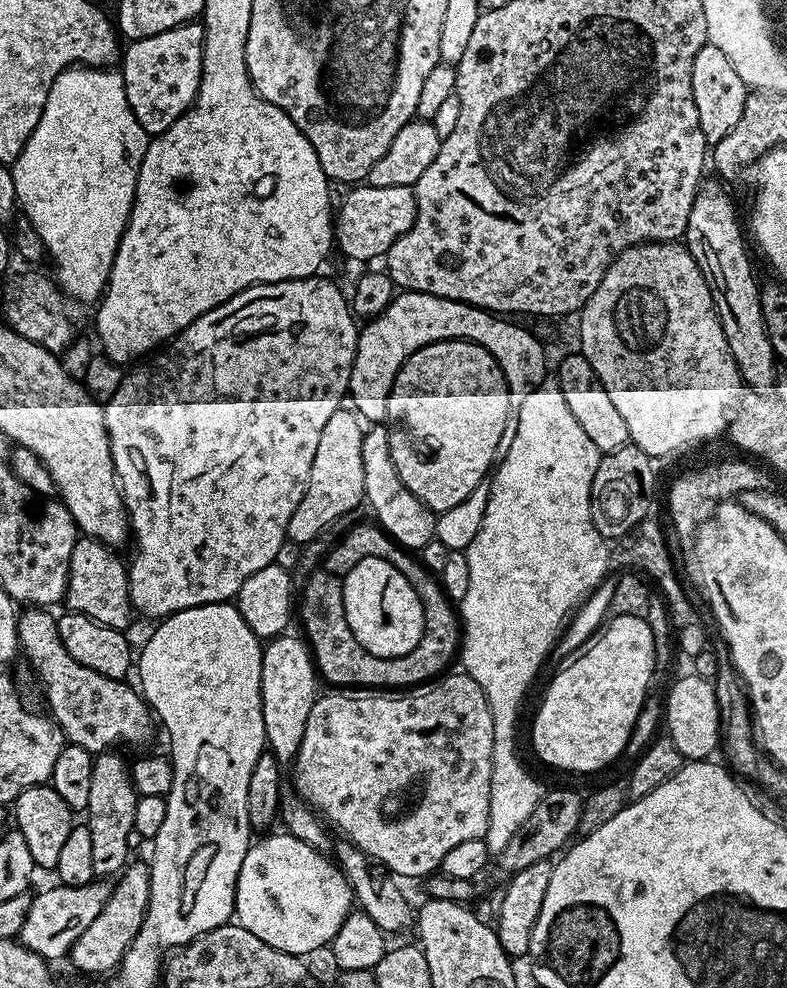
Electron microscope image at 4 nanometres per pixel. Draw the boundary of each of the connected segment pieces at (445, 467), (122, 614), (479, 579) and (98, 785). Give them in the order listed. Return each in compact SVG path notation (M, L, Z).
M439 340L414 354L410 354L410 358L398 370L396 381L390 390L390 398L388 399L388 449L390 450L390 458L398 470L398 478L402 478L406 490L410 490L410 494L414 494L420 499L431 512L439 514L451 508L459 508L461 502L470 494L470 490L474 490L474 486L478 486L478 482L485 480L493 471L498 460L498 453L505 443L513 412L514 400L508 394L508 384L504 381L502 370L496 359L482 346L472 343L471 340Z
M81 535L77 539L74 554L70 554L68 588L64 592L63 603L69 612L82 614L102 626L124 630L134 617L128 569L125 561L120 561L112 552L115 551L109 545L95 540L93 536Z
M552 378L545 379L544 383L535 388L533 392L523 396L515 409L514 427L511 429L510 439L507 441L506 447L495 465L494 475L491 477L492 489L490 490L490 498L486 502L486 514L482 518L482 530L478 530L474 542L470 542L470 546L466 550L470 584L464 600L458 604L458 615L462 621L462 647L458 652L458 660L459 663L464 663L461 664L463 671L472 676L474 682L478 682L478 686L482 686L494 722L494 750L491 751L490 818L485 836L488 851L494 856L498 856L506 848L507 843L517 833L518 827L522 826L526 818L530 816L531 811L534 810L546 791L539 780L522 766L516 754L516 724L520 716L520 703L523 702L524 695L527 694L528 687L532 684L532 679L539 674L544 659L545 662L549 659L550 653L561 639L570 617L588 599L588 596L603 583L610 572L610 569L608 569L608 548L604 545L607 544L605 537L598 534L590 514L590 494L594 482L594 470L598 470L601 455L598 446L594 446L594 442L590 442L590 437L583 432L582 426L578 426L574 414L570 414L570 406L566 406L566 398L562 398L559 383Z
M112 750L102 752L92 762L94 775L90 778L90 802L86 809L88 815L86 826L90 830L94 849L96 878L112 878L123 873L130 860L127 839L134 828L134 806L138 797L132 785L129 765L127 763L124 765L123 758L116 755L120 754Z

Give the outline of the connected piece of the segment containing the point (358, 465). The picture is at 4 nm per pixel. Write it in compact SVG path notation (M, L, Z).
M342 406L330 414L322 435L318 437L318 450L314 450L308 489L288 523L287 539L302 546L322 534L334 518L342 518L342 514L354 510L354 506L365 503L362 474L362 438L365 431L361 417L351 407Z

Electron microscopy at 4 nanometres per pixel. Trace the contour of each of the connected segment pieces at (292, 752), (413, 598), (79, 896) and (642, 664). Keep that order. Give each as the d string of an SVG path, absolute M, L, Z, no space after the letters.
M288 635L275 636L265 643L260 679L265 743L282 764L295 759L305 736L306 721L318 695L316 689L318 674L311 649L299 635L298 637Z
M362 558L342 577L344 613L354 638L370 654L394 659L406 655L424 633L424 604L408 579L382 558Z
M93 882L77 888L65 884L55 887L33 895L30 914L26 914L26 923L18 937L20 943L49 962L60 960L63 956L65 959L71 953L72 943L82 935L86 926L90 926L90 922L94 922L94 918L98 918L98 914L102 914L113 890L113 885L108 882Z
M612 616L599 635L575 659L565 663L560 668L561 672L548 684L548 693L532 724L532 748L540 755L541 762L552 768L565 768L568 772L596 772L611 760L618 759L632 736L632 727L644 708L644 699L652 684L652 671L657 671L657 668L654 634L647 619Z

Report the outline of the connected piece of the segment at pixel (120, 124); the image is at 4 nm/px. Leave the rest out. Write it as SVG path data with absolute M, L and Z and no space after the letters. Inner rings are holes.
M73 66L56 75L55 80L48 87L48 94L44 98L42 118L36 120L35 126L28 133L28 141L23 144L19 152L15 153L14 159L11 161L14 190L19 207L26 219L34 226L36 233L42 238L45 253L50 257L50 260L52 256L53 262L56 263L54 280L59 284L60 291L71 297L73 301L75 301L74 299L99 301L103 297L105 288L108 287L108 275L112 269L120 239L124 236L128 225L128 219L132 213L132 203L136 200L136 183L142 166L142 158L148 149L149 139L148 132L142 130L138 118L134 118L134 110L130 110L130 102L126 102L124 77L120 75L119 71L108 68Z

